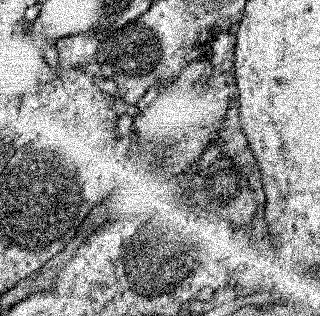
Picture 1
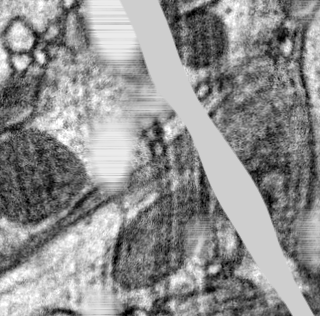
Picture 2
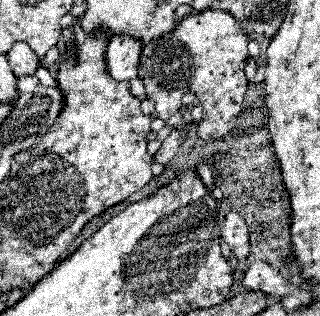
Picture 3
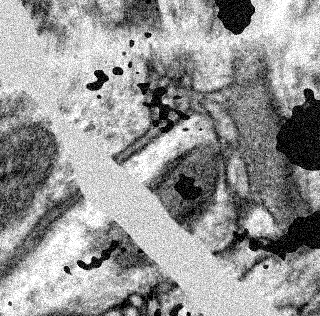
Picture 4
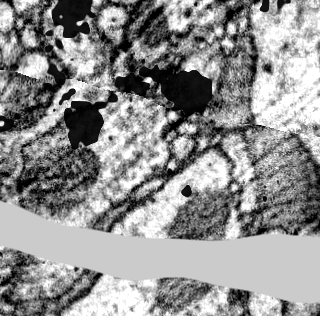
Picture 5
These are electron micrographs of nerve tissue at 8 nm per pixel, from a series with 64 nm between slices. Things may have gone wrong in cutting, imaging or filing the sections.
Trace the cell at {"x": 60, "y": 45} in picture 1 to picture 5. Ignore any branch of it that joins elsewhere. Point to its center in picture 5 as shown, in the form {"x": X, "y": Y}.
{"x": 112, "y": 23}

